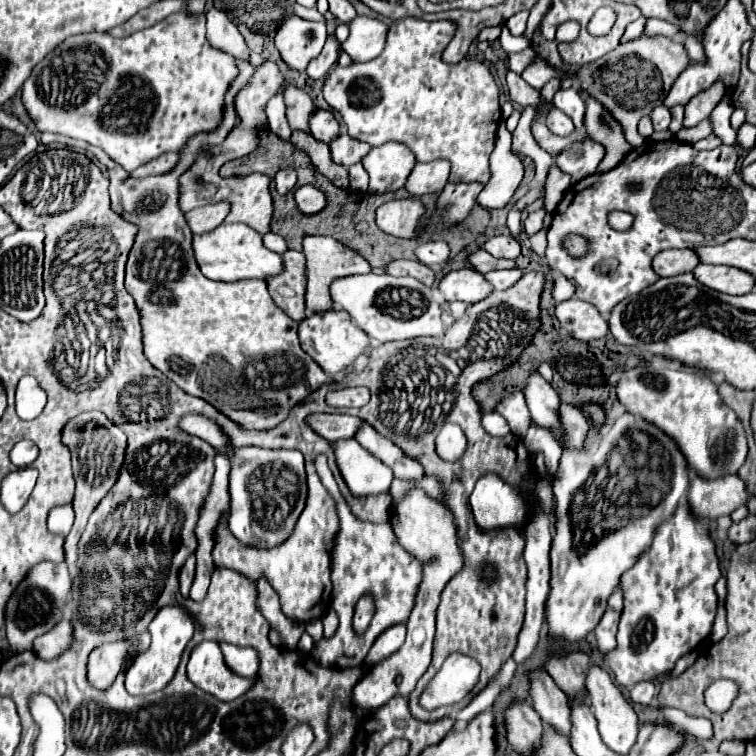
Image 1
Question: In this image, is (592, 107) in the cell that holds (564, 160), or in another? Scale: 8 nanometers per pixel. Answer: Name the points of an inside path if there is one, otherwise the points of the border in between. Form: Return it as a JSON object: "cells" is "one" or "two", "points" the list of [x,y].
{"cells":"two","points":[[587,136],[590,136],[590,139],[606,147],[606,156],[602,159],[601,165],[598,165],[597,172]]}

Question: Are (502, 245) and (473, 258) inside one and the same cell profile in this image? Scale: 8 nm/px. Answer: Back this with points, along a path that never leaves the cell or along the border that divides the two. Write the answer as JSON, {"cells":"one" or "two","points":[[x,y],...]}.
{"cells":"two","points":[[482,247],[488,253],[490,253],[490,255],[493,255],[494,257],[515,260]]}

